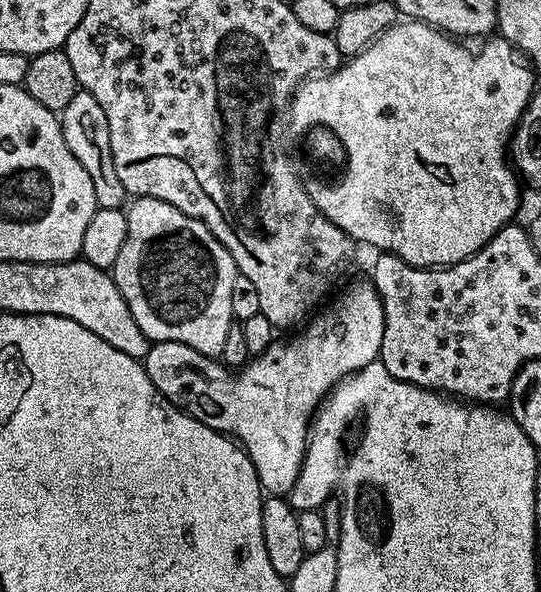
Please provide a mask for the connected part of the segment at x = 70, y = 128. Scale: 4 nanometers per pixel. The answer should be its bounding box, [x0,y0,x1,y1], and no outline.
[61,90,129,209]

